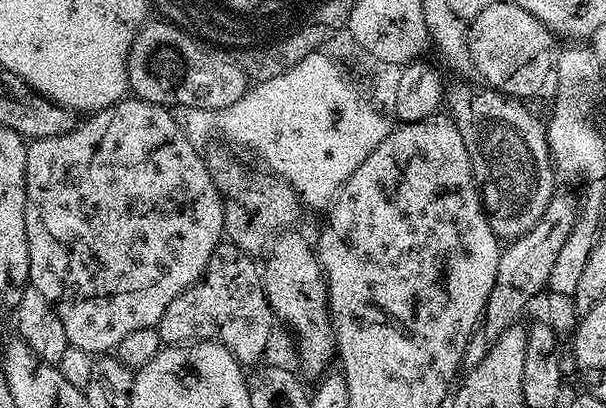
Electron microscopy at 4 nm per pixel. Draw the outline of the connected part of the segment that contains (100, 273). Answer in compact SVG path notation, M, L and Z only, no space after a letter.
M135 96L125 97L123 102L107 106L87 115L85 120L77 121L76 127L62 136L46 136L34 138L28 142L26 152L26 244L30 244L30 276L31 289L42 292L46 300L50 300L50 308L58 312L58 320L62 320L62 329L66 332L69 346L80 348L91 356L104 356L115 351L118 343L130 332L138 332L138 328L159 327L162 312L166 312L170 302L183 290L193 286L202 275L206 264L210 264L210 256L214 256L214 248L225 237L224 202L220 198L218 188L214 188L214 180L208 171L205 155L178 128L175 113L169 107L159 106Z

